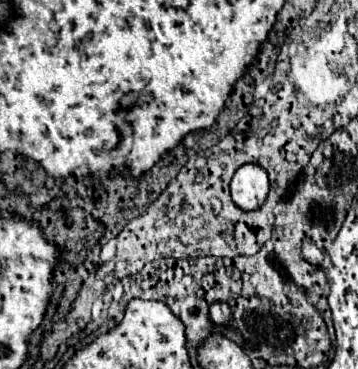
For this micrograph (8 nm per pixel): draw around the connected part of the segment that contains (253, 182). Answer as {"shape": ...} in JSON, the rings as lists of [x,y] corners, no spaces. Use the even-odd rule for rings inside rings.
{"shape":[[[258,164],[240,166],[230,184],[232,200],[242,210],[256,210],[264,202],[268,188],[270,188],[268,174]]]}

